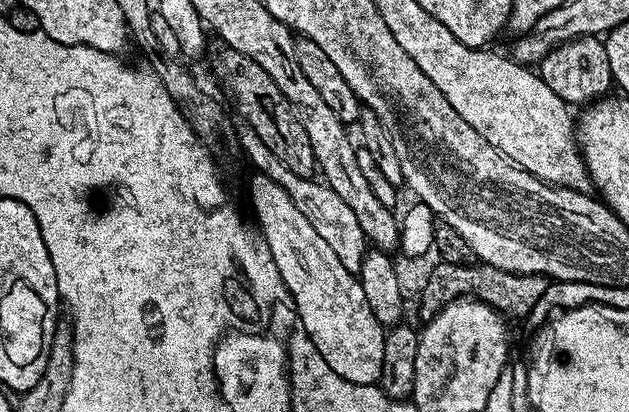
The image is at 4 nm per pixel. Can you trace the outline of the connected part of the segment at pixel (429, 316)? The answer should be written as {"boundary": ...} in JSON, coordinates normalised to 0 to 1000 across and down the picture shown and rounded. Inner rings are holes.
{"boundary":[[[698,633],[693,641],[680,670],[665,738],[665,762],[672,784],[685,779],[720,728],[736,723],[763,728],[804,772],[835,774],[844,765],[849,743],[866,718],[878,687],[868,670],[820,667],[808,653],[785,648],[779,636],[738,643]]]}

